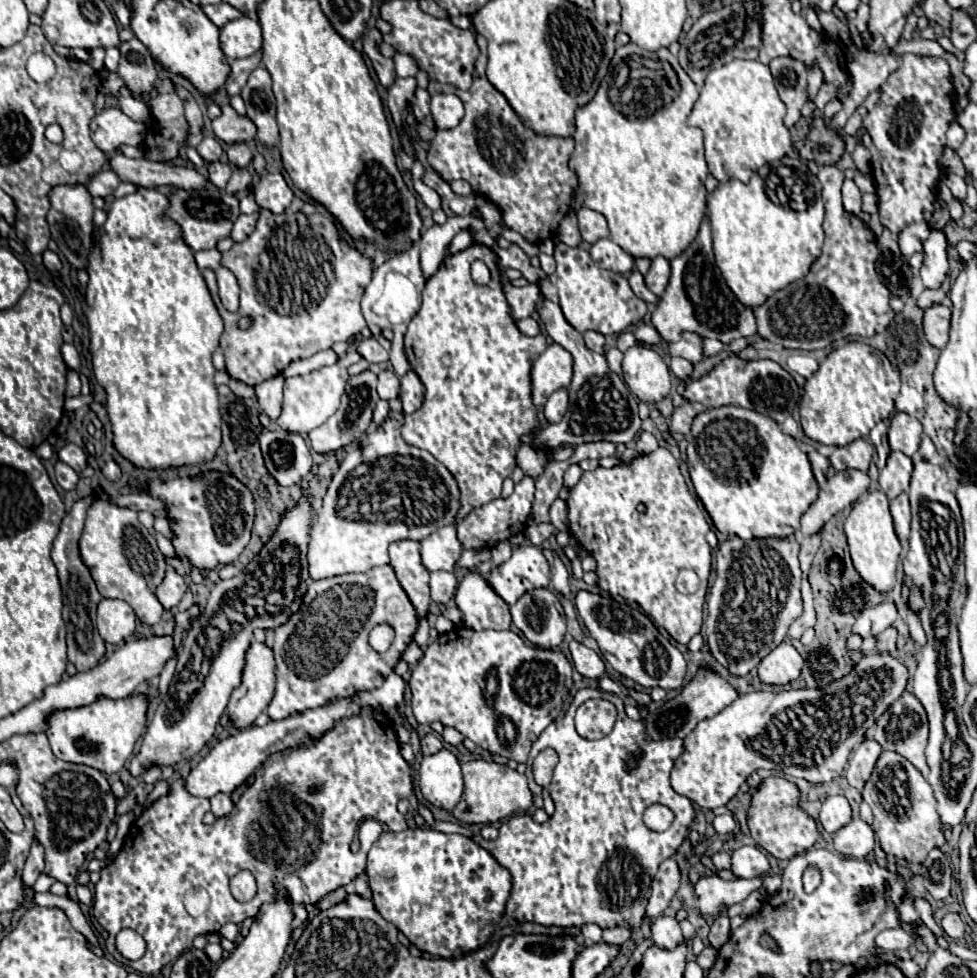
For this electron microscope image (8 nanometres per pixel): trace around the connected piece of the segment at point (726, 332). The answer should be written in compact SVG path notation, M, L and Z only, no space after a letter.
M705 214L695 240L687 246L681 256L671 260L671 280L661 296L661 302L653 314L653 326L665 342L675 342L683 332L695 332L703 338L717 338L729 344L735 338L745 338L757 334L757 324L753 310L739 304L735 294L725 284L719 268L715 266L711 248L711 224Z

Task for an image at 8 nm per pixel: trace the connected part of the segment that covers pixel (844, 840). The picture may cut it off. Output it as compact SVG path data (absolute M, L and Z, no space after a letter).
M853 818L847 828L841 828L835 836L835 850L849 858L865 858L873 852L875 846L875 834L869 824L865 824L861 818Z

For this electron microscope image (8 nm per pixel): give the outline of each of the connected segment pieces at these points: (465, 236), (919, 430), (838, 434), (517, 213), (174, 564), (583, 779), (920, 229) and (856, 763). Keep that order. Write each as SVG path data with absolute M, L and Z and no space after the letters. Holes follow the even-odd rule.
M465 228L465 230L461 230L461 232L451 240L451 254L453 254L453 252L459 252L459 250L465 250L465 248L471 246L471 244L473 244L473 234L471 234L469 228Z
M897 412L891 418L891 426L889 426L889 446L891 450L903 452L905 456L913 456L919 448L921 434L923 434L923 426L917 418L905 412Z
M849 342L833 350L805 382L805 394L799 404L801 426L819 444L847 446L869 434L871 424L879 423L879 418L883 421L892 416L897 392L899 372L891 368L885 355L863 342Z
M477 36L477 44L481 48L481 54L477 58L475 78L473 78L473 86L469 90L457 90L457 88L451 88L450 84L433 80L428 84L427 90L431 96L448 92L457 94L465 104L465 116L459 122L459 126L455 126L453 130L435 130L435 136L427 150L427 162L447 182L457 180L457 178L467 180L475 194L487 198L501 210L503 222L507 228L519 232L525 240L529 240L533 244L541 244L543 240L555 236L559 222L569 212L573 190L577 188L577 176L567 166L567 160L573 152L573 138L571 136L569 138L561 138L561 136L541 136L539 138L537 132L533 132L529 126L525 126L523 120L517 116L517 112L507 102L507 98L499 90L495 90L495 86L485 76L487 40L483 36Z
M165 556L165 564L169 566L169 568L173 568L175 572L179 572L181 576L189 576L191 574L191 570L195 568L193 564L191 564L191 560L187 560L187 558L179 558L179 556Z
M583 688L583 690L577 690L577 694L573 696L567 708L567 714L561 720L553 720L541 732L541 736L533 742L525 771L528 786L533 794L541 794L543 787L534 780L532 762L534 757L545 748L553 748L559 754L553 780L547 788L555 802L555 814L543 824L536 823L528 813L514 815L513 818L501 824L499 836L495 842L479 840L479 844L487 848L499 860L499 864L503 864L513 876L513 890L511 890L511 900L507 902L507 914L517 922L535 922L543 926L569 928L569 926L583 926L593 922L601 928L615 928L617 924L625 928L639 928L645 918L645 906L651 898L651 882L659 864L665 858L675 856L675 852L679 850L679 846L685 842L689 834L689 826L695 820L693 802L677 794L669 782L669 772L673 768L673 762L683 752L683 742L659 740L659 742L647 744L643 736L643 722L631 720L625 714L621 698L595 688ZM589 698L605 698L613 702L619 712L615 728L611 730L611 734L603 736L601 740L581 738L573 724L577 706L581 704L581 700L589 700ZM637 750L641 750L641 766L627 772L625 758ZM651 804L663 804L673 810L675 820L671 824L671 830L657 834L643 824L643 812Z
M911 224L899 234L899 248L903 256L913 256L915 252L923 250L923 242L927 240L931 228L927 224Z
M865 740L859 744L859 748L853 752L849 760L849 770L847 770L847 780L853 788L863 790L863 784L869 780L881 752L883 746L875 740Z

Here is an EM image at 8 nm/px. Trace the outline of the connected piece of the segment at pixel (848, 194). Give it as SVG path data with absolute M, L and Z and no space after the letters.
M853 180L843 182L843 204L845 204L847 212L851 212L855 216L861 214L861 192Z

